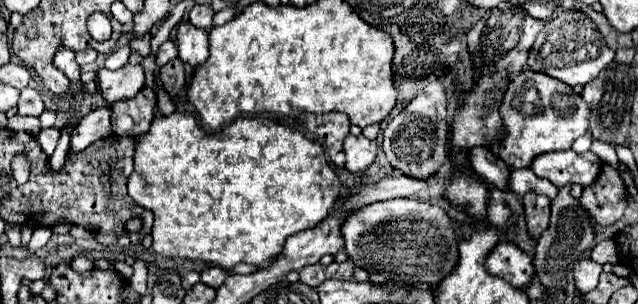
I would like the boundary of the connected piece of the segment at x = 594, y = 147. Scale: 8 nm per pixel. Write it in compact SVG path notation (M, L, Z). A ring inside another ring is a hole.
M593 140L592 145L590 147L590 151L593 152L594 154L596 154L601 160L607 162L611 166L614 166L614 168L616 168L616 170L618 170L618 173L622 177L622 174L621 174L620 170L618 169L619 159L618 159L618 156L616 154L614 147L612 147L612 146L608 145L607 143L602 142L600 140Z

